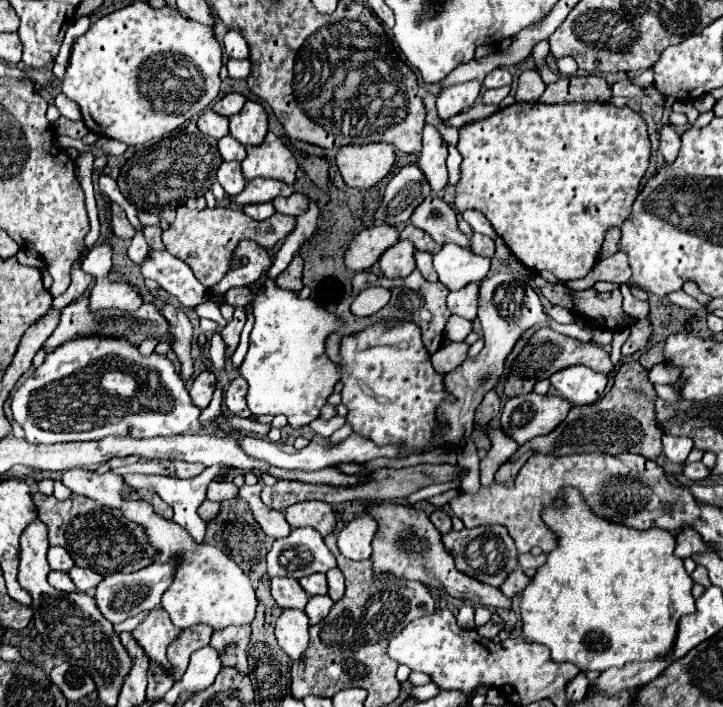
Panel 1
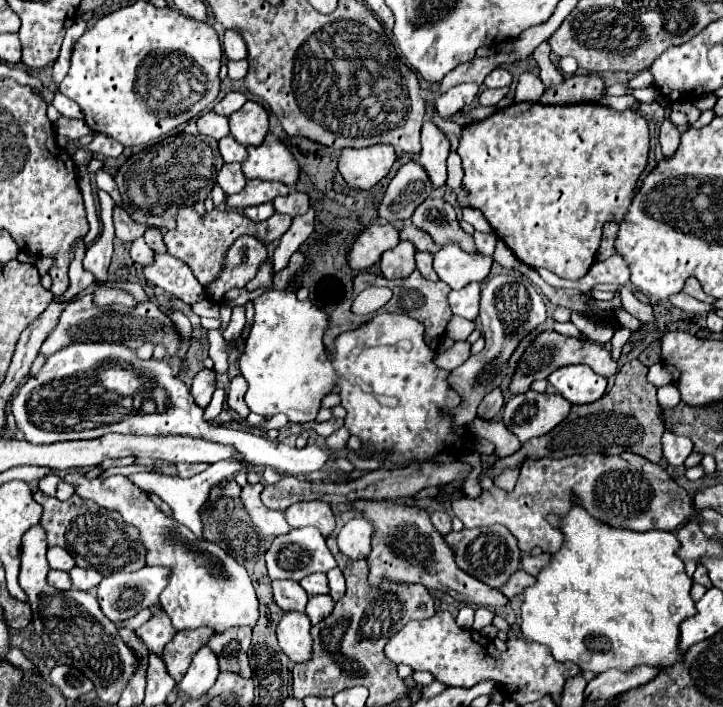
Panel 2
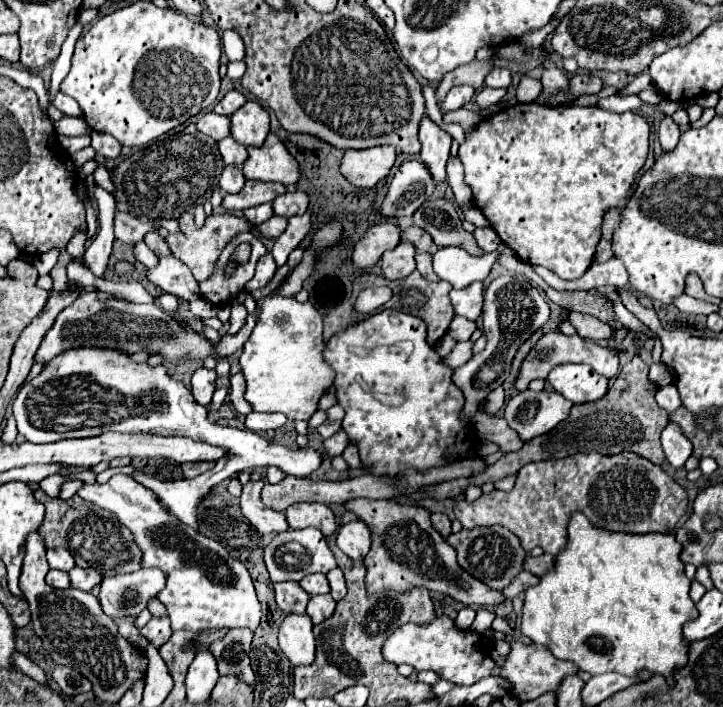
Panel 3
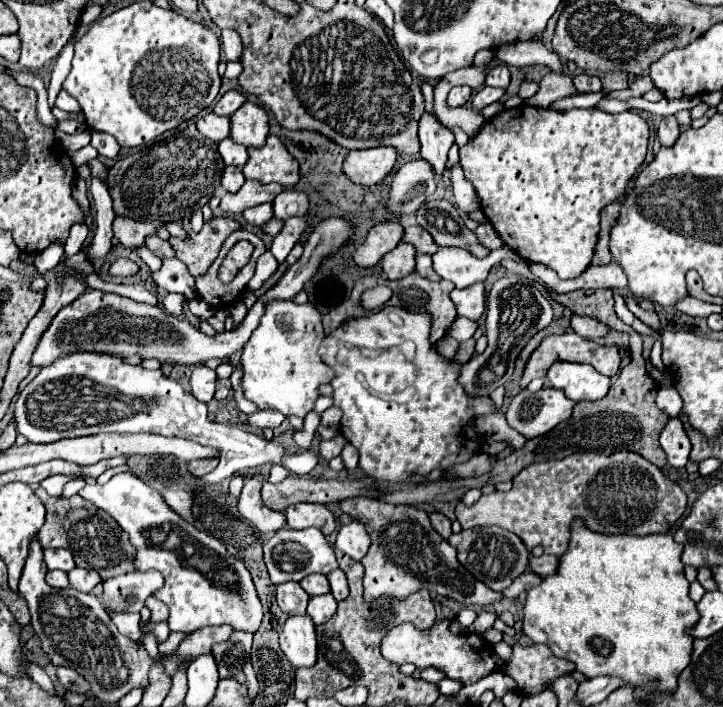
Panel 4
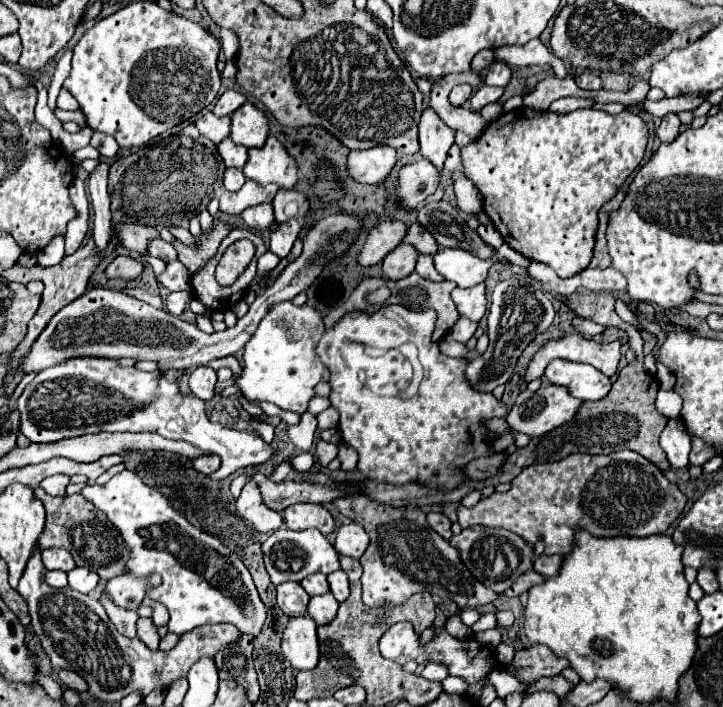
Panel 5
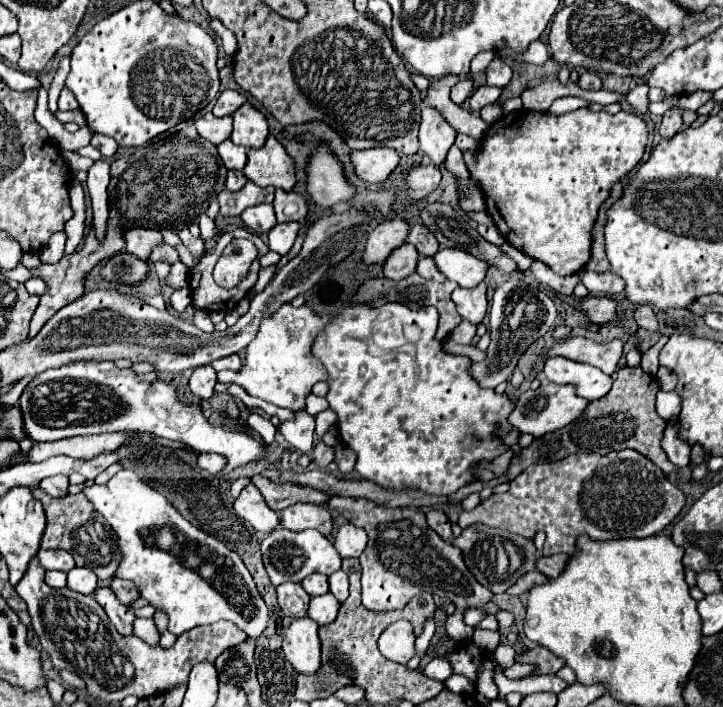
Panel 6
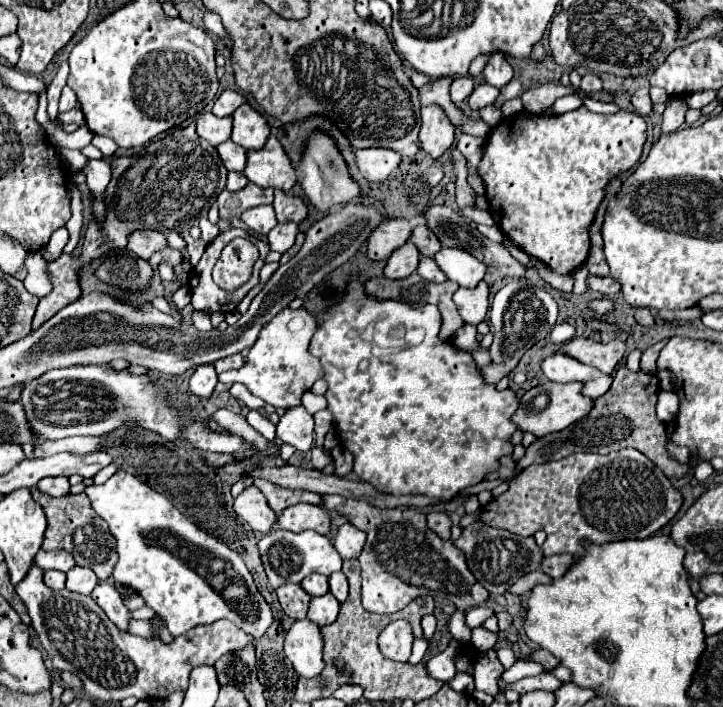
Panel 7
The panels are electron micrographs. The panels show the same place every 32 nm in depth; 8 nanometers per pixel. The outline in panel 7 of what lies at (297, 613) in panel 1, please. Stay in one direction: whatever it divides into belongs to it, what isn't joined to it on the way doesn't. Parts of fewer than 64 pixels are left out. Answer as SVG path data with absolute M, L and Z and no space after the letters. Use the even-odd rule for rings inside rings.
M296 620L284 638L284 654L294 670L304 678L314 678L324 670L322 636L310 620Z

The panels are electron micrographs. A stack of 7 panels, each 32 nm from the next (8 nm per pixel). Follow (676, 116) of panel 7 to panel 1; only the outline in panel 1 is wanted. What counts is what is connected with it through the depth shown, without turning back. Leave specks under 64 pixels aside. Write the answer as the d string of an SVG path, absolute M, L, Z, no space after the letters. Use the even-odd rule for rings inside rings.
M670 124L662 126L662 134L660 134L660 152L664 156L666 164L672 164L678 156L680 150L680 136L674 132L674 128Z

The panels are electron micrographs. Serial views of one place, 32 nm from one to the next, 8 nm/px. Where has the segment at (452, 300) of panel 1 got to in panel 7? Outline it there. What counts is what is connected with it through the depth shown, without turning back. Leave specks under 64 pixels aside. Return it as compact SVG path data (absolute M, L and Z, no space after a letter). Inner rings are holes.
M480 282L476 288L458 288L454 292L454 302L464 322L480 324L488 312L488 286Z

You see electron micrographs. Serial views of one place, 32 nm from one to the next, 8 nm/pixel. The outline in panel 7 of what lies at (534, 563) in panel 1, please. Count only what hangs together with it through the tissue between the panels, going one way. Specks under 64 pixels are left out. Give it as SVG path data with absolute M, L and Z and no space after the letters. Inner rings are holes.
M554 554L554 556L548 556L542 560L540 570L544 574L548 574L550 578L560 578L570 568L568 564L572 564L572 562L574 562L574 556L570 556L570 554Z

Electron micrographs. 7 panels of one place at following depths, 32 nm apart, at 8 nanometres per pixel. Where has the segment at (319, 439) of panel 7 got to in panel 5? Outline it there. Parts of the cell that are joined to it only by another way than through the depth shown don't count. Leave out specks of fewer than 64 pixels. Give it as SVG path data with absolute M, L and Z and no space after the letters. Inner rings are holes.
M328 408L328 410L324 410L319 415L317 415L317 430L316 432L320 434L320 430L322 428L332 428L338 425L340 418L340 414L338 414L338 410L336 408Z

